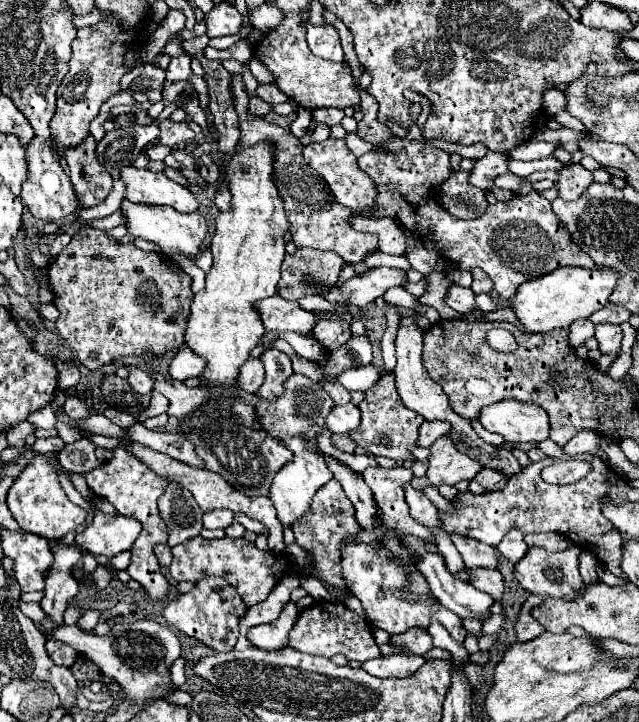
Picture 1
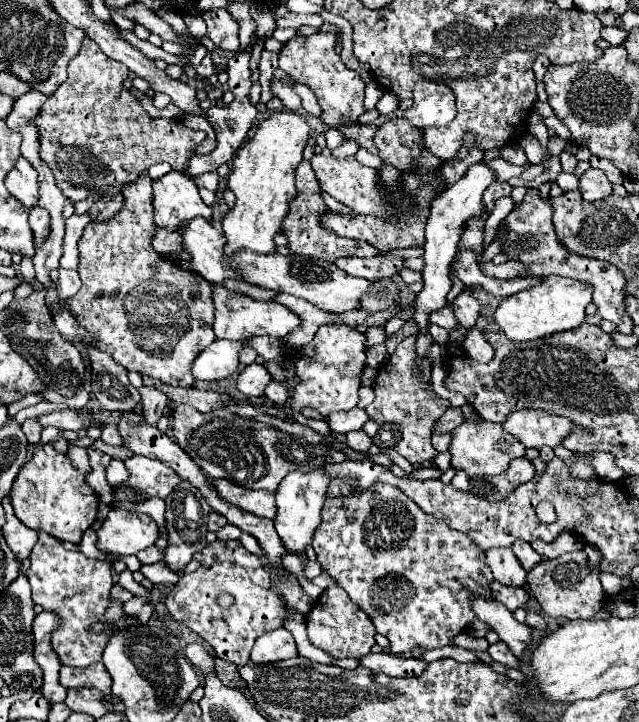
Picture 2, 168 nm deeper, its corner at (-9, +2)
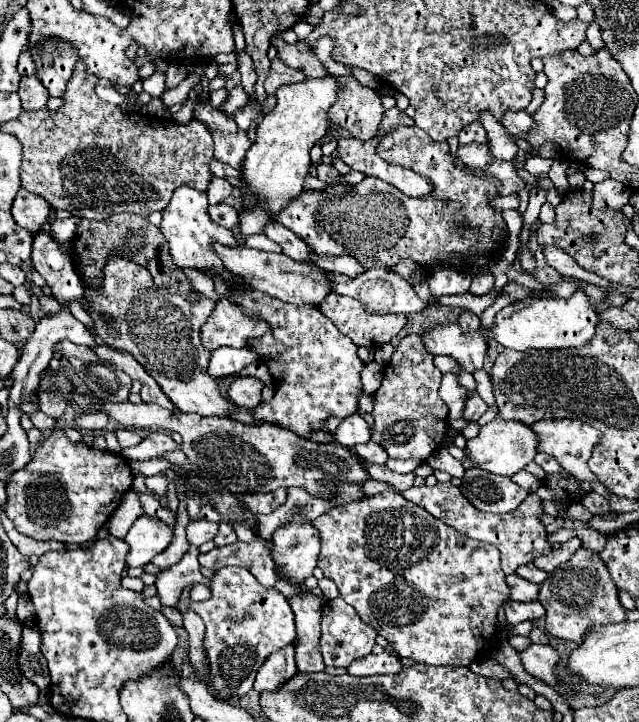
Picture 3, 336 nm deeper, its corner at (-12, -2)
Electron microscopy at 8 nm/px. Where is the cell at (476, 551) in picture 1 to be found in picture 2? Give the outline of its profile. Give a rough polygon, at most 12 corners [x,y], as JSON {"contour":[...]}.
{"contour":[[511,548],[487,550],[495,582],[525,586],[527,572]]}

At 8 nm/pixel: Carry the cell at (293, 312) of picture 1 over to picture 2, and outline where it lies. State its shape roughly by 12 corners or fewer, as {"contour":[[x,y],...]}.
{"contour":[[213,286],[215,338],[283,338],[299,318]]}

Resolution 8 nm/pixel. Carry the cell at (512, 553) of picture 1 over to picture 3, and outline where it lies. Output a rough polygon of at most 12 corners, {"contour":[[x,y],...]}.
{"contour":[[534,562],[522,564],[516,574],[542,584],[548,576],[544,570],[538,570]]}

